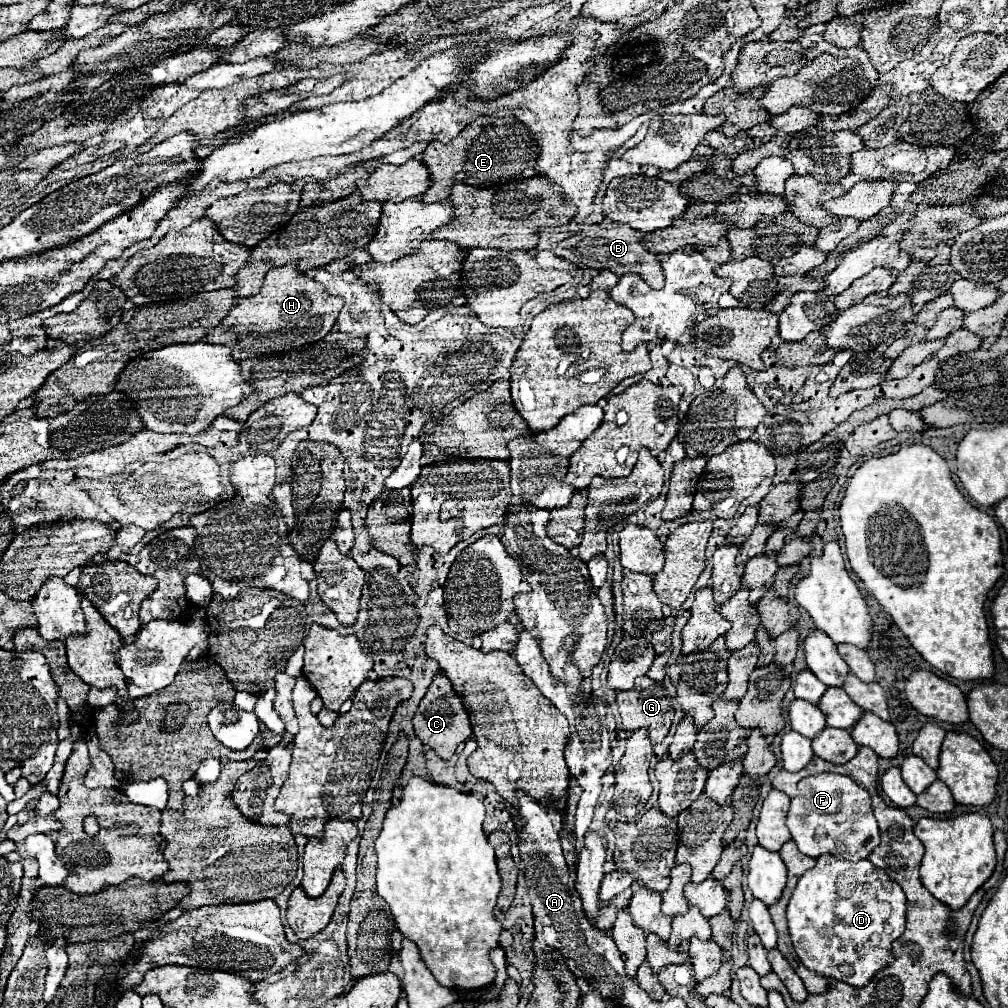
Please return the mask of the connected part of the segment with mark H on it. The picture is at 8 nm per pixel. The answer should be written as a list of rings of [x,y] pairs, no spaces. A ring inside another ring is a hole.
[[[286,264],[272,268],[264,276],[262,290],[250,298],[242,298],[242,302],[236,304],[218,326],[208,330],[206,340],[228,346],[236,360],[284,352],[322,340],[334,326],[342,306],[342,298],[330,296],[320,282],[298,272],[296,264]]]

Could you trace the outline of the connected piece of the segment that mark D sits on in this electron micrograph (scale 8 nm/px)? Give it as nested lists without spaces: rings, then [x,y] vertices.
[[[824,854],[816,858],[816,866],[806,870],[790,896],[788,908],[788,928],[794,950],[802,964],[822,976],[836,978],[848,982],[852,986],[866,986],[870,978],[884,966],[888,966],[892,958],[890,944],[904,932],[906,922],[906,896],[902,888],[888,878],[888,874],[868,860],[846,860],[840,856]]]

